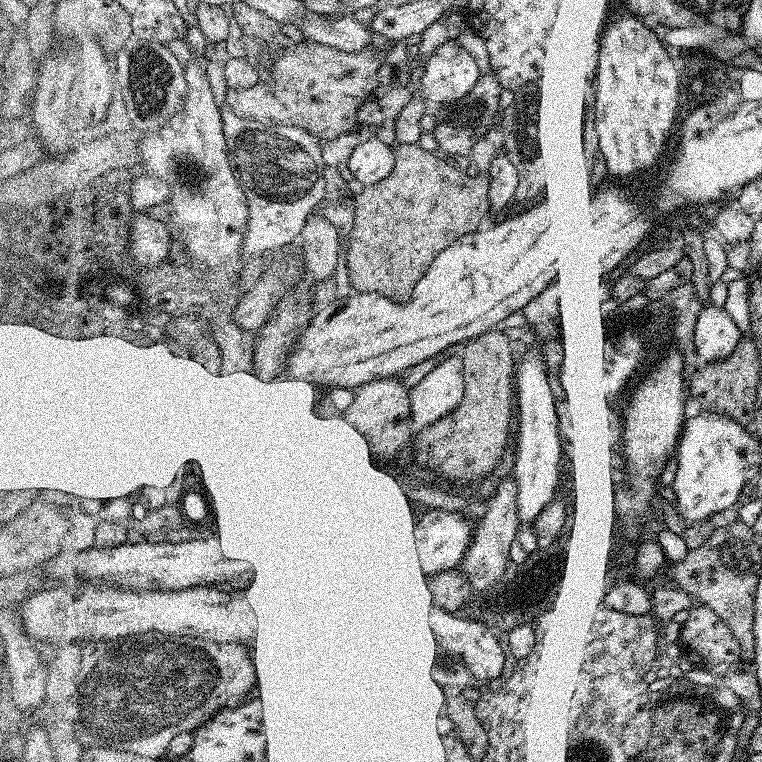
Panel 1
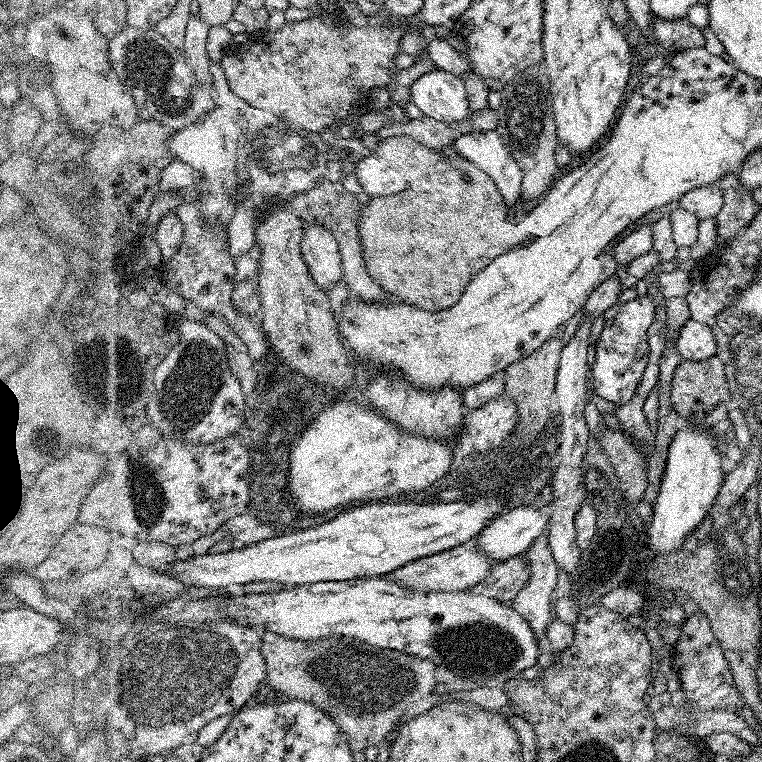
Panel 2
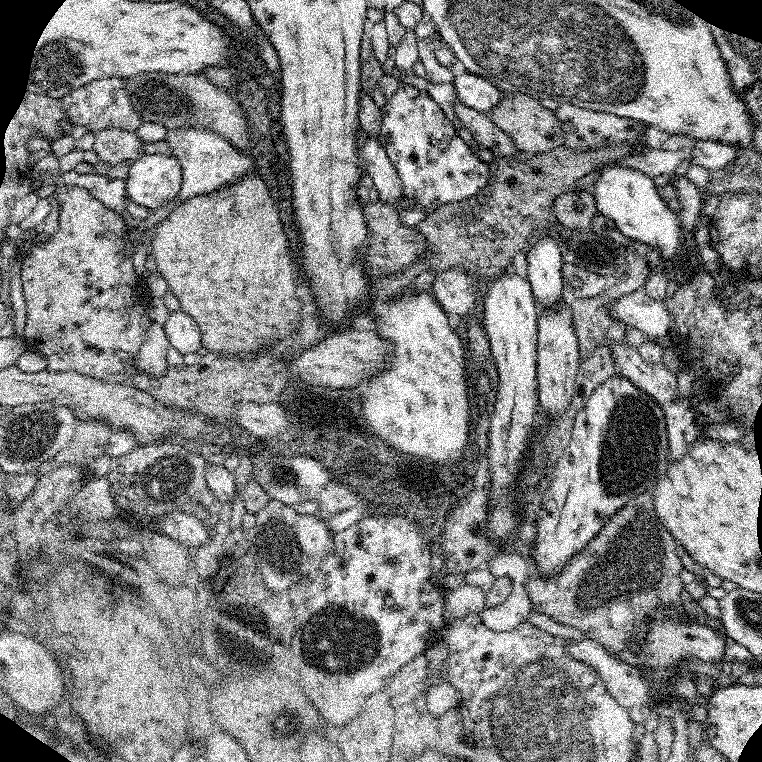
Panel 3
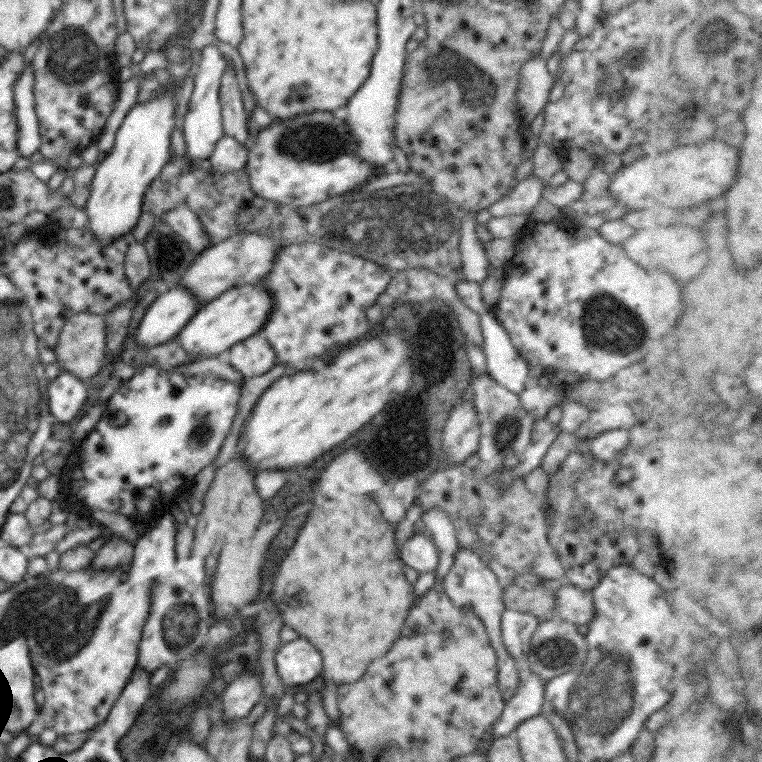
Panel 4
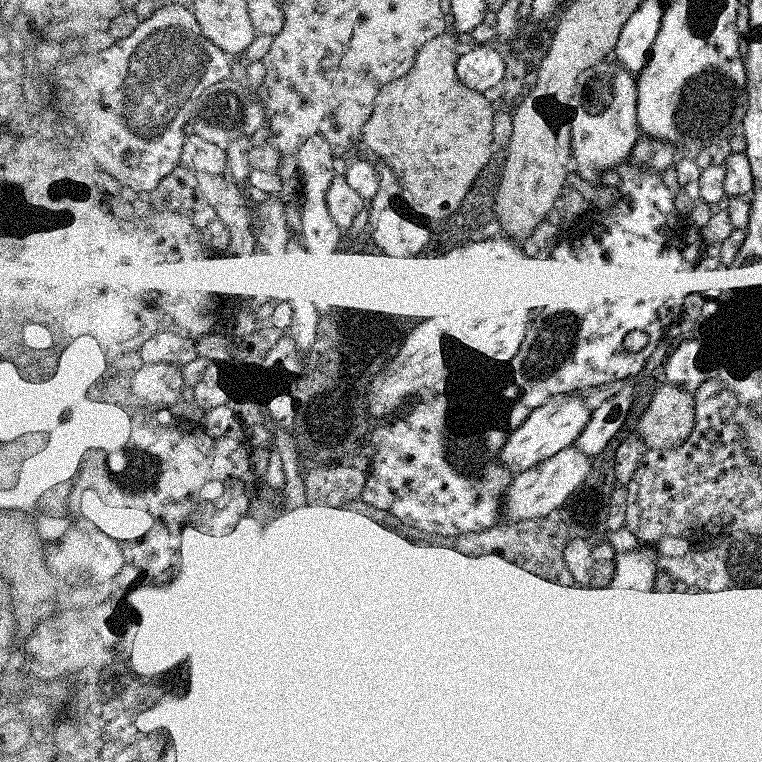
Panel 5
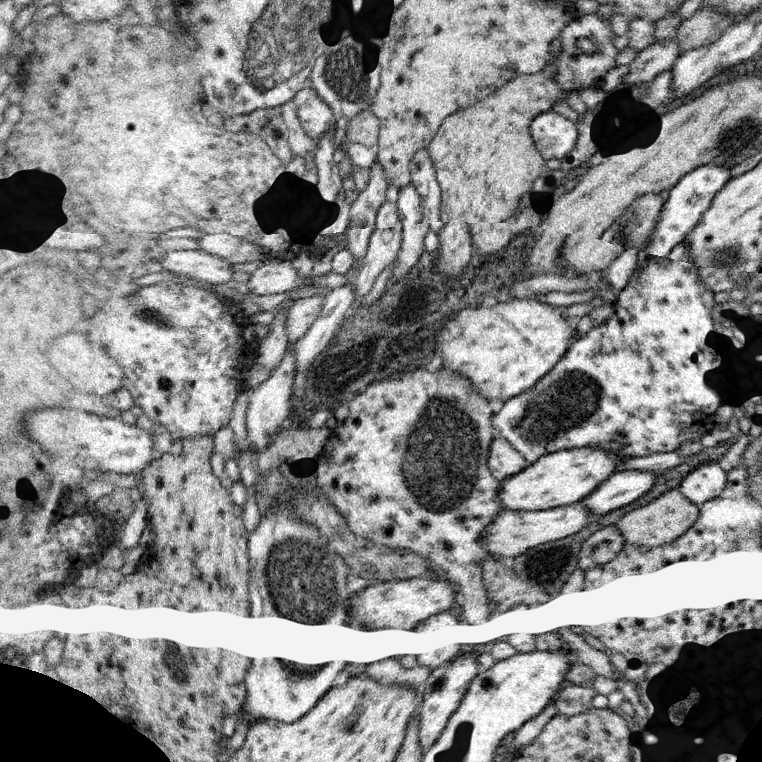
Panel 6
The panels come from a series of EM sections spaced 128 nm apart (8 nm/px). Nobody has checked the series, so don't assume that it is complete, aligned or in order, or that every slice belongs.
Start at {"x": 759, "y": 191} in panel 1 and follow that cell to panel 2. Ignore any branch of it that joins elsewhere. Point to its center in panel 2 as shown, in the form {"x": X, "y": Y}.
{"x": 706, "y": 202}

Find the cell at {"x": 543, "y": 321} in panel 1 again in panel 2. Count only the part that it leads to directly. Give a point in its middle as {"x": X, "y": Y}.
{"x": 608, "y": 295}

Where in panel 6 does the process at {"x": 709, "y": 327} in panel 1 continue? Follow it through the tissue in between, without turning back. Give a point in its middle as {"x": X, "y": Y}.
{"x": 705, "y": 483}

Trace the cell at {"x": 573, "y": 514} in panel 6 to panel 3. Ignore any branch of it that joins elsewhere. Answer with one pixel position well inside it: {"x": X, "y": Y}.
{"x": 559, "y": 351}

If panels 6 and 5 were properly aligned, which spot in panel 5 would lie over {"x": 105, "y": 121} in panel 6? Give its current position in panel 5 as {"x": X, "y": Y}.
{"x": 35, "y": 258}

